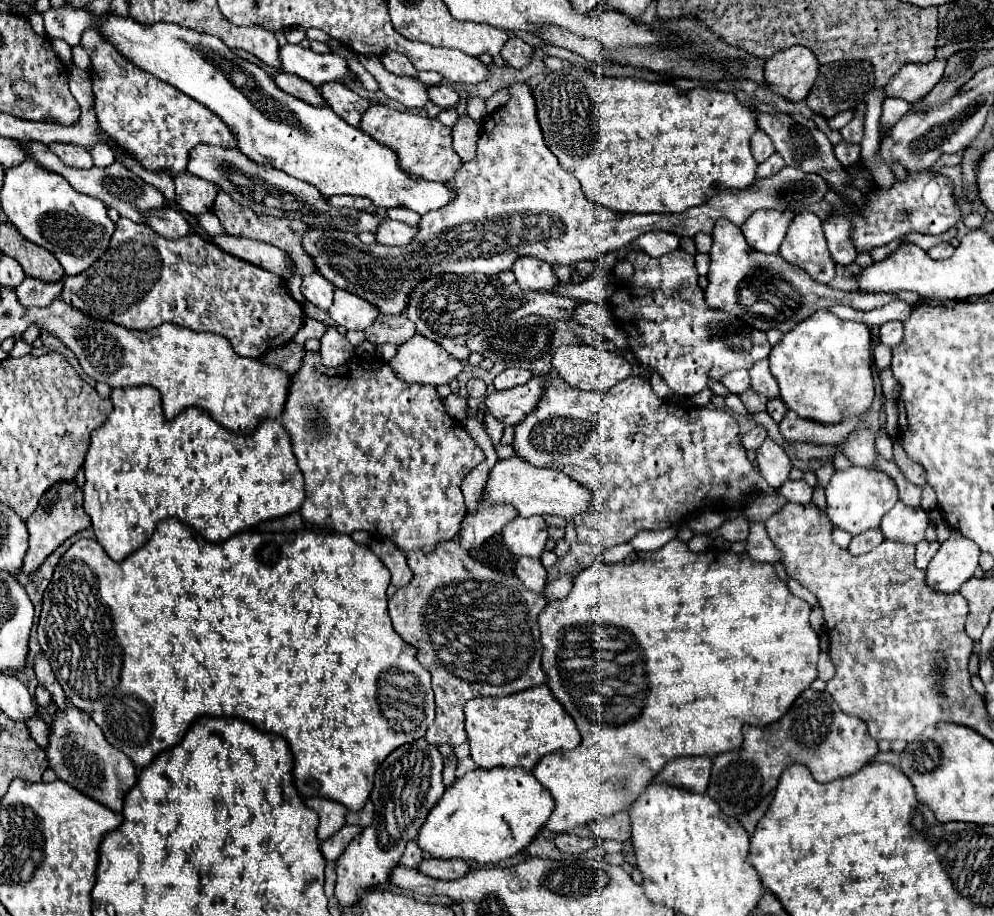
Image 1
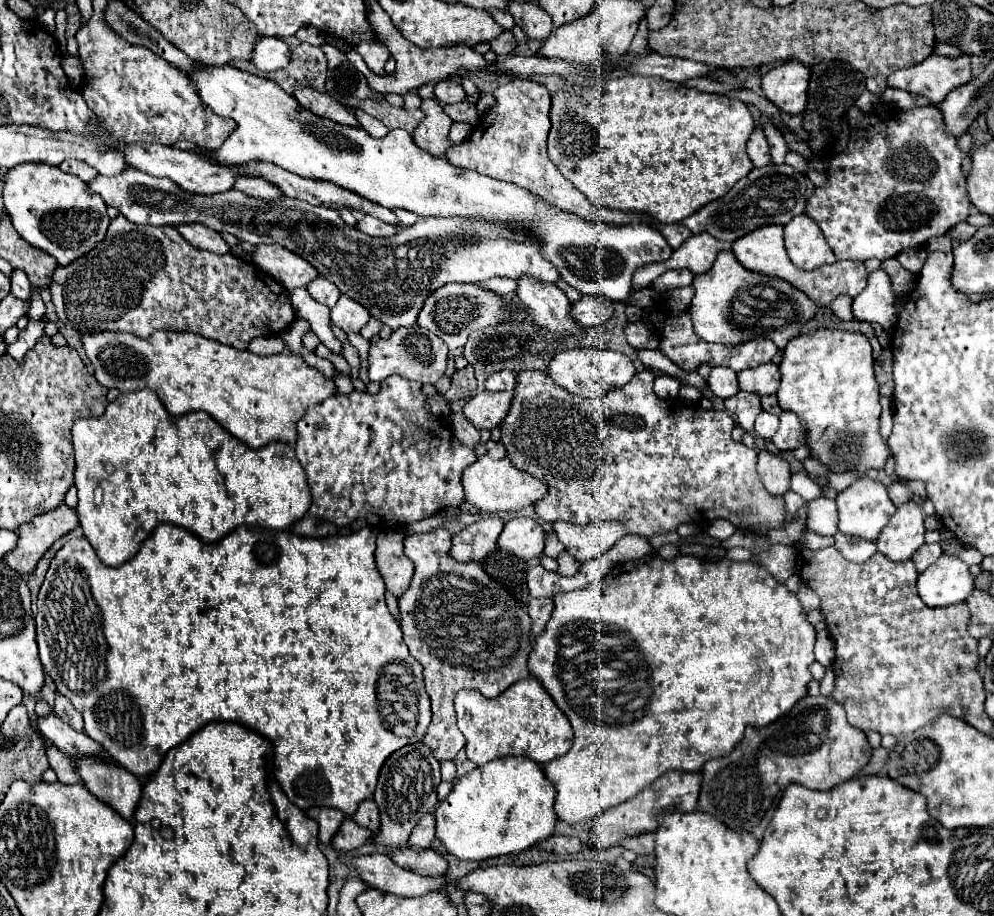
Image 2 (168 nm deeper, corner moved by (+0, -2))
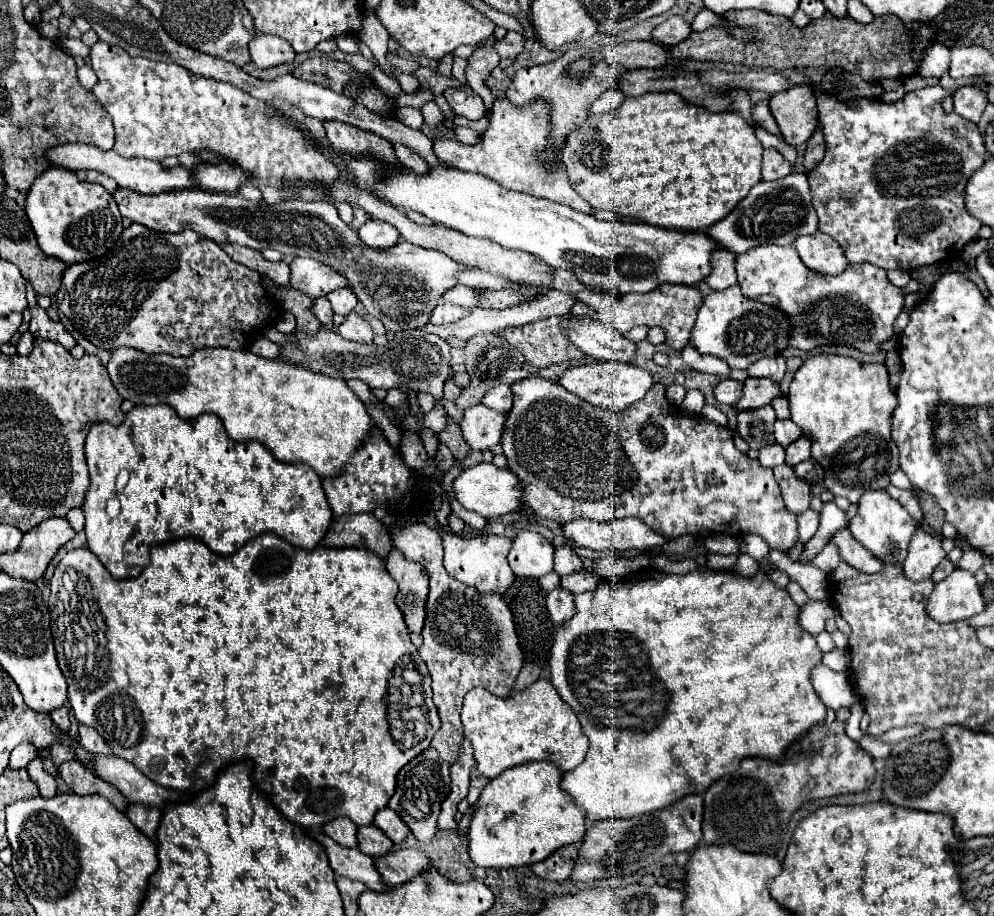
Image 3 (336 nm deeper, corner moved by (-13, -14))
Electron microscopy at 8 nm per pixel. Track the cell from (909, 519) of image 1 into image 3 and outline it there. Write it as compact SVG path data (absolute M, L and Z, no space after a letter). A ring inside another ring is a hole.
M918 527L910 539L908 555L902 563L904 575L910 581L922 581L932 575L932 571L944 557L946 557L946 551L940 545L940 537Z

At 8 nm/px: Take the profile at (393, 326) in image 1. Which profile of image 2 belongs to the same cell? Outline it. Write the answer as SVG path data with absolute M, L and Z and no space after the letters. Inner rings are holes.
M371 317L371 319L367 321L367 325L361 329L361 335L369 341L369 339L373 339L373 337L379 333L379 329L381 329L381 321L375 319L375 317Z

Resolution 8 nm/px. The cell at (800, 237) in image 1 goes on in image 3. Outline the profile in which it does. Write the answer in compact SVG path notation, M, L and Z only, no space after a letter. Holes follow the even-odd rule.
M816 231L812 235L804 235L794 241L794 247L802 259L802 263L824 275L840 275L848 261L842 253L842 247L822 231Z

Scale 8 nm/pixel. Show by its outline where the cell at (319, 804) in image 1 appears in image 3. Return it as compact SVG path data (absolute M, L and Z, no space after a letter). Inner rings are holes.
M340 817L340 819L332 819L330 823L326 823L322 827L322 833L328 835L330 839L334 839L336 843L340 843L342 847L356 847L356 825L348 819L348 817Z

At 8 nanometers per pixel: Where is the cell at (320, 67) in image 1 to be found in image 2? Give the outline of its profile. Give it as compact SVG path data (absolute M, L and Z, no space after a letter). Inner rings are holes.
M259 37L255 41L255 51L251 55L251 63L269 73L269 71L277 71L283 69L289 63L291 51L289 47L279 39L279 37Z

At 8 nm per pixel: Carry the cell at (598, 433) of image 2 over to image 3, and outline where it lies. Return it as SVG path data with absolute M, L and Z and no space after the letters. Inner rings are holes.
M530 377L530 379L522 379L518 383L512 385L514 391L514 405L506 417L506 425L504 425L504 433L502 433L502 441L500 445L504 447L504 455L508 459L508 469L512 473L518 475L518 479L524 485L524 497L522 503L524 507L528 507L532 513L544 517L544 519L552 519L558 525L570 523L574 519L592 519L592 521L612 521L612 519L624 519L624 517L636 517L640 521L644 521L652 531L664 535L666 539L676 539L682 535L716 535L716 533L726 533L736 537L738 533L758 533L760 537L764 537L764 541L770 545L770 549L778 549L778 551L788 551L798 543L798 531L796 531L796 515L790 513L782 499L780 499L780 489L778 483L772 475L772 469L766 469L758 463L758 459L750 459L748 455L740 453L734 447L734 431L730 427L722 427L716 425L712 421L708 421L704 415L694 415L694 413L686 413L684 409L674 409L668 399L666 399L666 387L662 383L654 383L650 387L650 391L646 393L644 399L636 401L634 405L626 407L624 411L608 411L608 409L600 409L594 407L586 401L582 401L580 397L572 395L570 391L566 391L560 383L548 381L548 379L540 379L540 377Z

